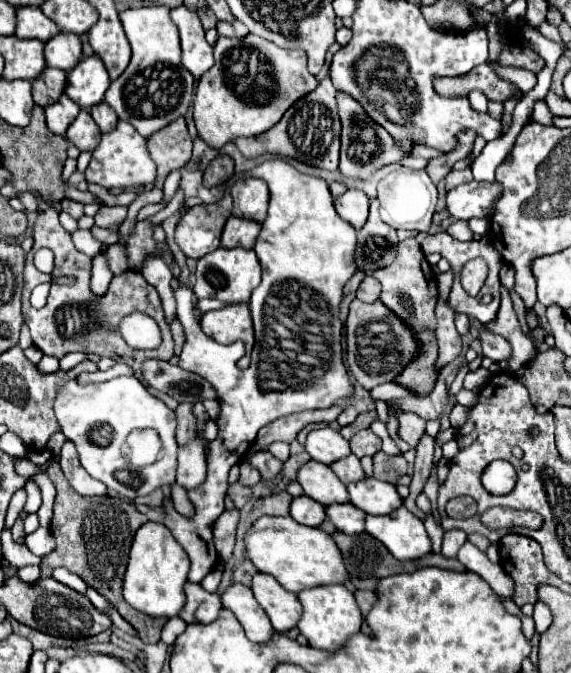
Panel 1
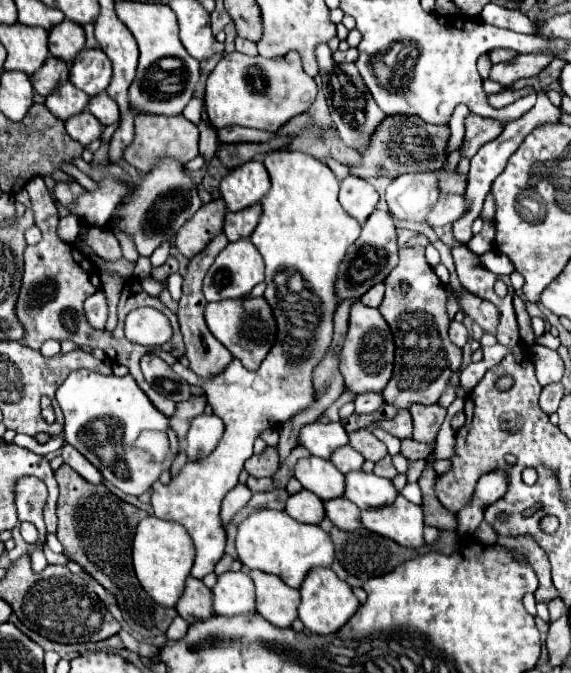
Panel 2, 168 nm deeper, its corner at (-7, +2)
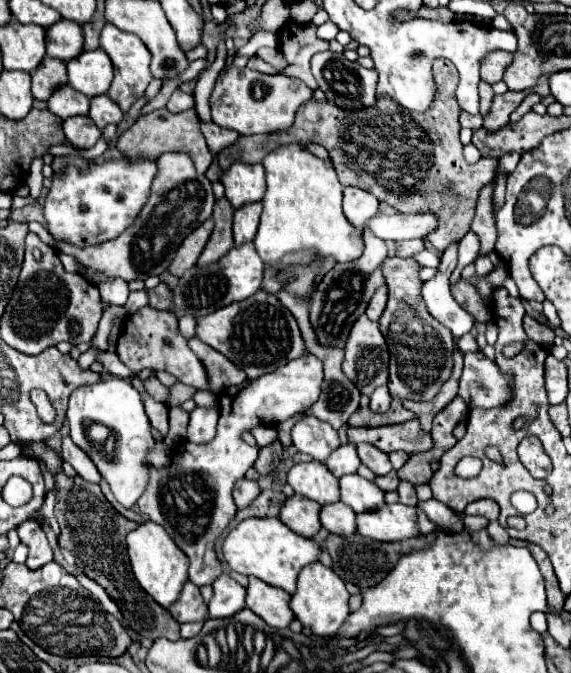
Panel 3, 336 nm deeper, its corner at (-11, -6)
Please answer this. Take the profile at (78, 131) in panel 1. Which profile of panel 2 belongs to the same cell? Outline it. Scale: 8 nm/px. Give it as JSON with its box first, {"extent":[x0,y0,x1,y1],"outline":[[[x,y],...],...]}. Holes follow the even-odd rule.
{"extent":[67,112,101,146],"outline":[[[81,112],[77,116],[71,116],[67,122],[67,134],[71,138],[75,138],[77,142],[81,142],[83,146],[95,142],[101,136],[101,124],[99,120],[95,120],[95,116],[91,116],[91,112]]]}

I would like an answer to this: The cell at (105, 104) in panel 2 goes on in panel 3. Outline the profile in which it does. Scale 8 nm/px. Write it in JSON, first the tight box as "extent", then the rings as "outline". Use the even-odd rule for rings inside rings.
{"extent":[89,94,123,130],"outline":[[[103,94],[103,96],[91,98],[89,116],[97,124],[97,128],[103,130],[107,124],[119,124],[123,118],[123,112],[113,100],[109,100],[109,96]]]}

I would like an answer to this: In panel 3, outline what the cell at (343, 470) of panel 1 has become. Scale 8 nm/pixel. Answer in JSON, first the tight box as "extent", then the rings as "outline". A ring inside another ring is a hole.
{"extent":[325,444,361,478],"outline":[[[343,444],[339,446],[335,452],[331,452],[331,456],[325,460],[325,466],[333,472],[335,478],[341,478],[345,474],[355,474],[359,468],[361,460],[357,456],[355,444]]]}

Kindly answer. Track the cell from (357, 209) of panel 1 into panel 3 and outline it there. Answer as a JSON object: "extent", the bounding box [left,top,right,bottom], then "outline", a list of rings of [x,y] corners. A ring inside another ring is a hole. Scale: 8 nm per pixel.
{"extent":[343,186,379,226],"outline":[[[353,186],[343,190],[343,212],[353,226],[363,226],[369,218],[373,218],[377,214],[377,206],[379,200],[371,192]]]}

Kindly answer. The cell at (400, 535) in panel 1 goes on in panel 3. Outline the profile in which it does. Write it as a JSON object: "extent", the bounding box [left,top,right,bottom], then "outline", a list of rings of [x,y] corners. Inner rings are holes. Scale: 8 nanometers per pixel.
{"extent":[357,504,419,542],"outline":[[[385,504],[383,508],[357,514],[357,532],[379,542],[399,542],[419,536],[417,512],[405,504]]]}

